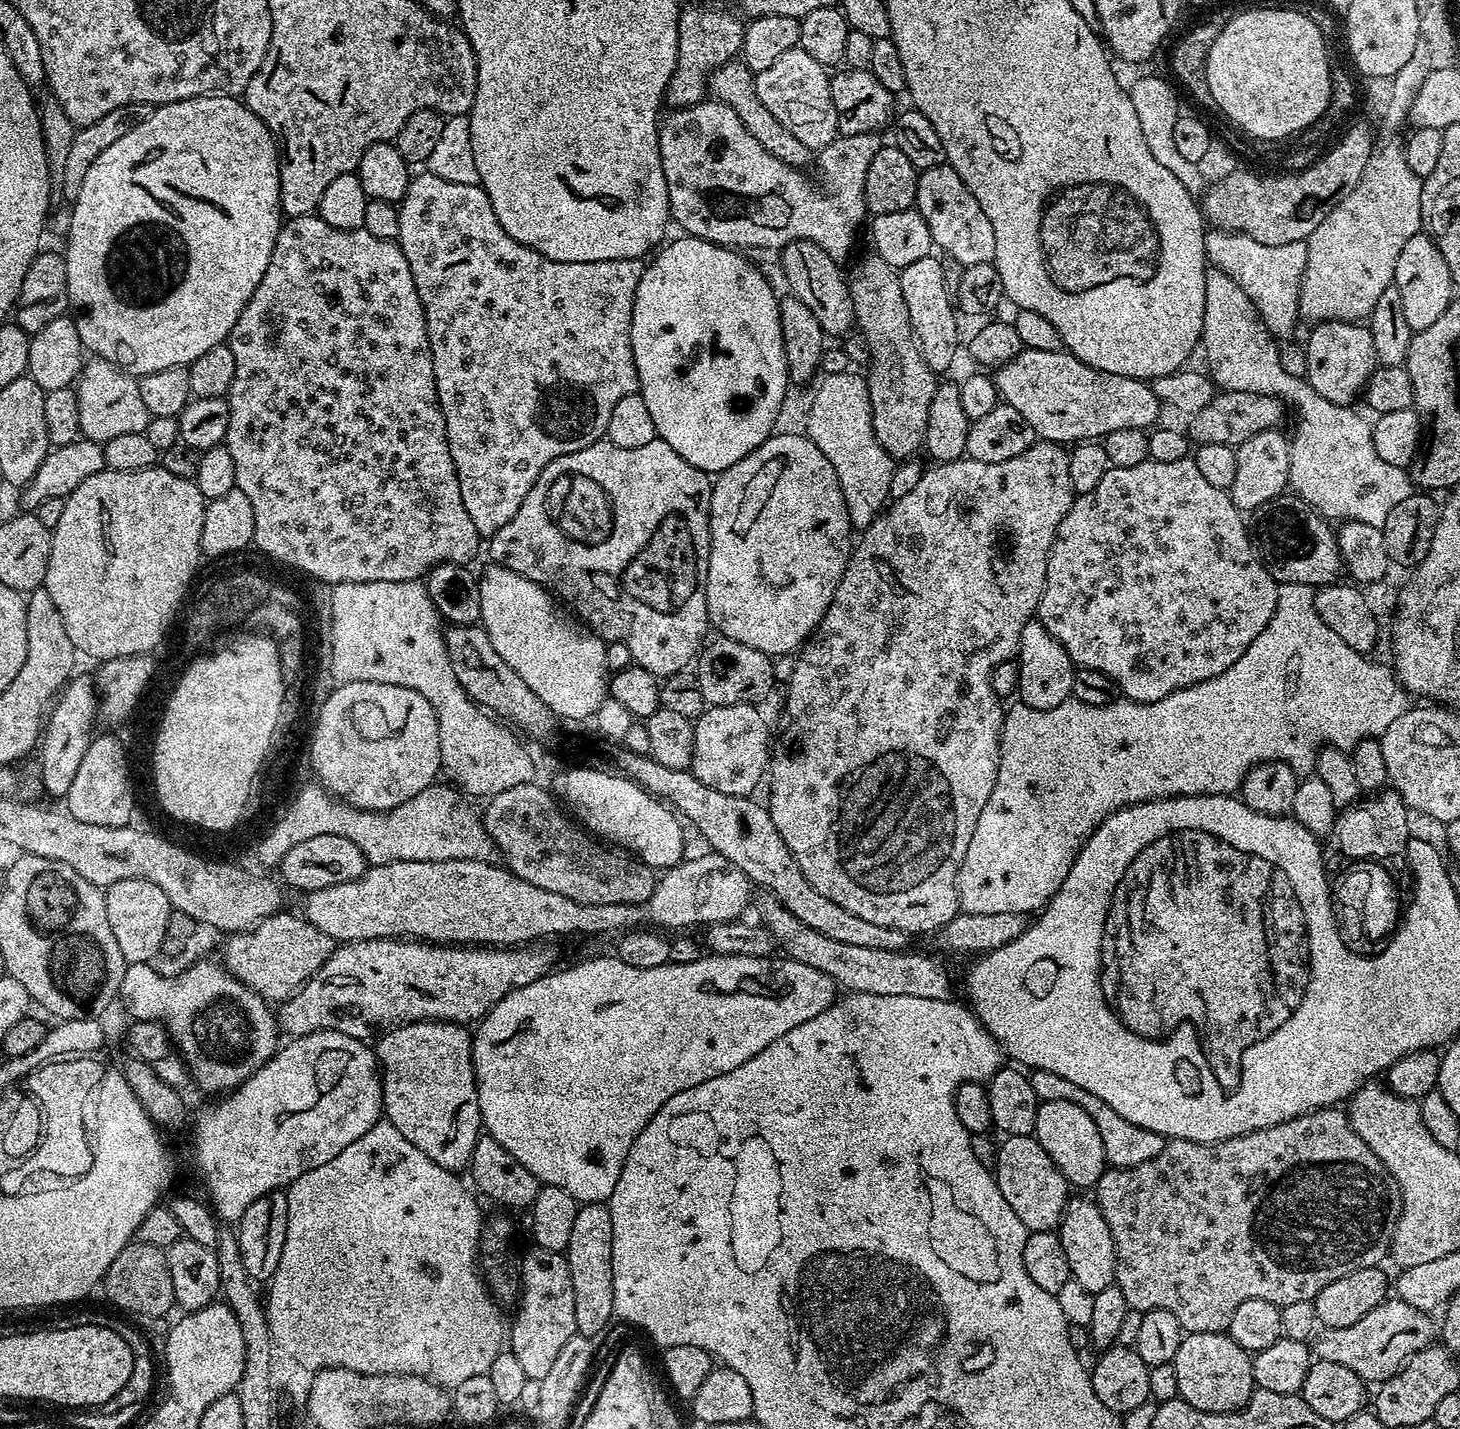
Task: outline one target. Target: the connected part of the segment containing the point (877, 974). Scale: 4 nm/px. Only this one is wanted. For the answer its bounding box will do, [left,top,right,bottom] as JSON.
[760,898,952,1000]

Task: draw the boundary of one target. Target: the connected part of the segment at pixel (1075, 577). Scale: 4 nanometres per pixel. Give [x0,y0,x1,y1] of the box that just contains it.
[1036,459,1278,704]

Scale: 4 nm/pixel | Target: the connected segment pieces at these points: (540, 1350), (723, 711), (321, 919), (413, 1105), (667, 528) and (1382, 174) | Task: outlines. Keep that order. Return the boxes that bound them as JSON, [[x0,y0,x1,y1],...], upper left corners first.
[[510,1247,577,1382],[691,704,770,796],[302,851,752,946],[374,1020,482,1173],[486,438,712,678],[1300,116,1422,322]]

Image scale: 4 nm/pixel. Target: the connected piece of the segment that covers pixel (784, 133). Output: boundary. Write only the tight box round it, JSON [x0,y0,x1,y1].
[708,61,812,167]

